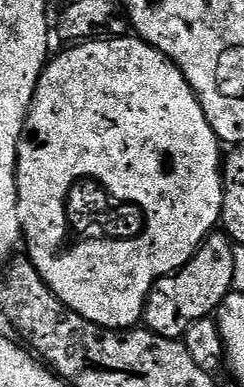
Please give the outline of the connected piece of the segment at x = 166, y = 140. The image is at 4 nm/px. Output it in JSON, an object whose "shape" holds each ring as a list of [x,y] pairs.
{"shape":[[[136,36],[99,38],[65,48],[61,55],[50,57],[35,88],[33,103],[25,117],[25,127],[17,149],[17,207],[23,246],[39,276],[49,285],[49,291],[67,308],[79,312],[87,320],[108,330],[127,330],[136,327],[145,313],[145,301],[153,285],[164,274],[171,274],[189,263],[193,253],[205,239],[218,229],[223,208],[223,149],[217,133],[211,128],[191,84],[179,68],[163,52],[148,46]]]}

